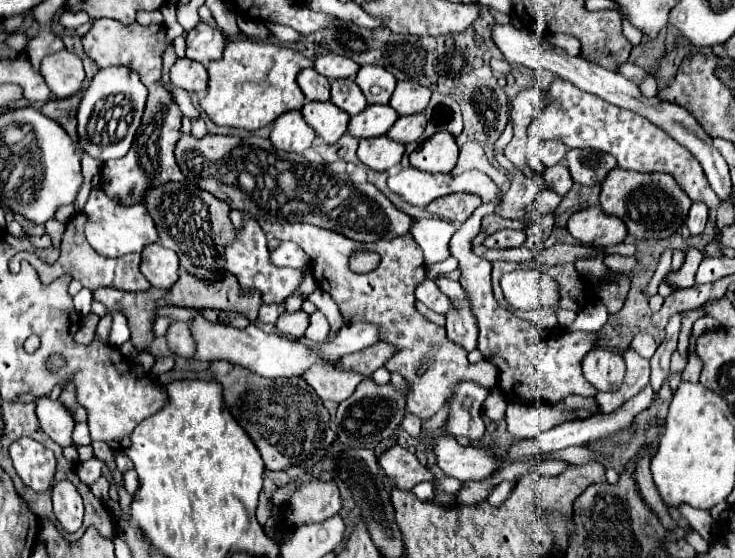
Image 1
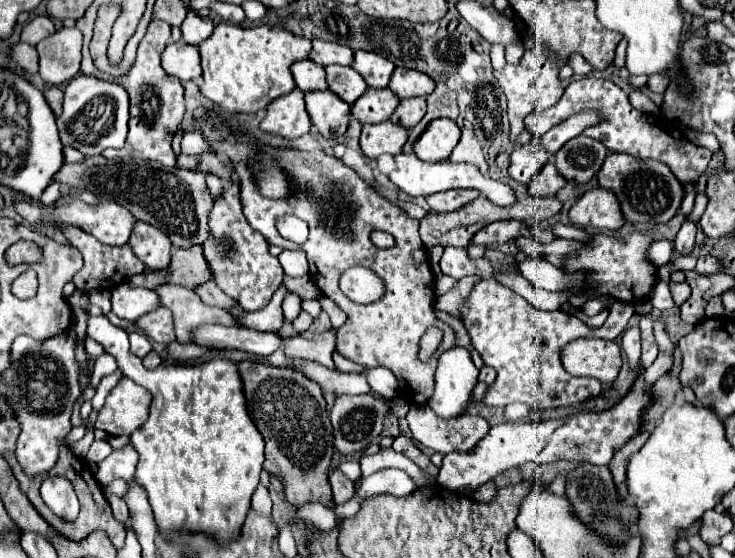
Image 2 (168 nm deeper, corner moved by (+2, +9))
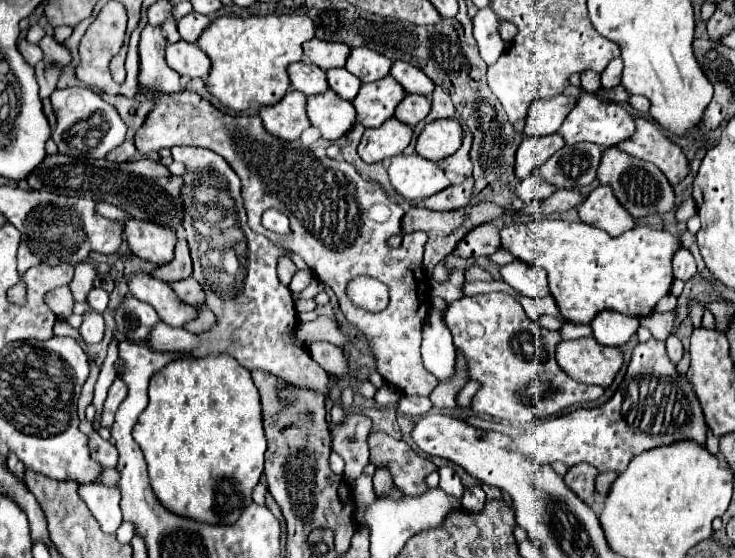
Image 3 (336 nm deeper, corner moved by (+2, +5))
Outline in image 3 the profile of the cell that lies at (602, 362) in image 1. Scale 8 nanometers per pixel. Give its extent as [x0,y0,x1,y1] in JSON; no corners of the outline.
[556,337,624,387]

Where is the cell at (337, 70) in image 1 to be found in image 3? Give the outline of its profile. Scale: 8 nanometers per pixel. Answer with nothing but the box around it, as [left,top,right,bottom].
[304,39,350,69]

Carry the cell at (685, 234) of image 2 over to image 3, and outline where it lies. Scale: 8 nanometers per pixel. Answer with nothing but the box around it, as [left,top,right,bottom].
[672,247,696,281]

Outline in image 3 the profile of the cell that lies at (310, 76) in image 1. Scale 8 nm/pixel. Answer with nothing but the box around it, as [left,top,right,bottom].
[288,61,328,95]

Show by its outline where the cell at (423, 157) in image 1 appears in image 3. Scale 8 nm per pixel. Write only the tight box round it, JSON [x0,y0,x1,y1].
[416,119,462,161]

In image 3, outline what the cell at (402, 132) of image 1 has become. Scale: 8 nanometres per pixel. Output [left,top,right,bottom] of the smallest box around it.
[394,95,432,127]

